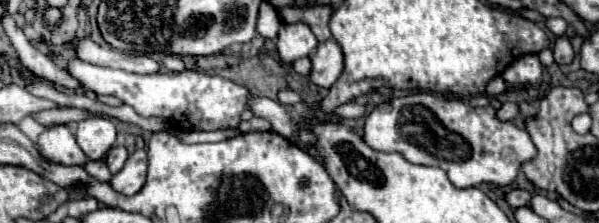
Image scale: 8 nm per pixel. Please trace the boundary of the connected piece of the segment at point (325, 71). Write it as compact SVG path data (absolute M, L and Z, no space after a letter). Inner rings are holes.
M334 39L320 43L312 57L310 79L320 87L330 89L342 75L342 71L344 71L344 53L340 45Z

